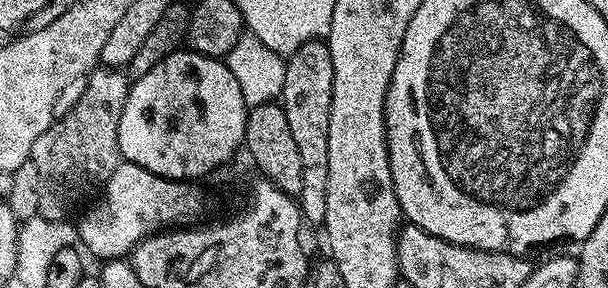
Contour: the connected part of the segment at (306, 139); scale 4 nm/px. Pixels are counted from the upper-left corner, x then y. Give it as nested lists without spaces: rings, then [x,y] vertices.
[[[323,40],[307,41],[287,58],[285,82],[278,98],[284,106],[286,120],[294,134],[294,144],[298,146],[298,156],[302,158],[302,191],[299,207],[303,220],[316,227],[323,226],[326,215],[326,183],[330,179],[330,103],[336,95],[336,68],[330,59],[330,51]]]

